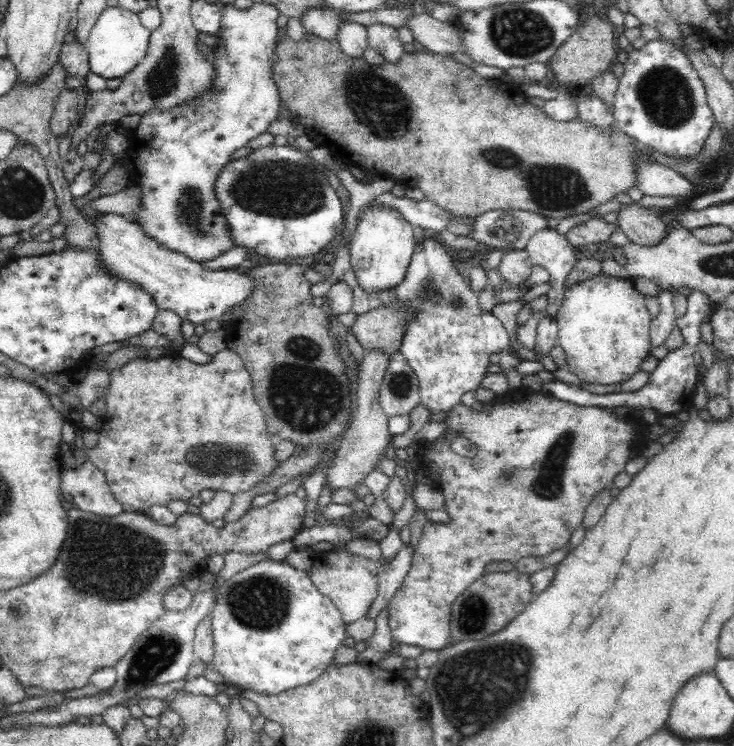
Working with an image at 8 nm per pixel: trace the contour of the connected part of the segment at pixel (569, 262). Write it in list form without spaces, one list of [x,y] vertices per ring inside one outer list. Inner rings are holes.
[[[540,230],[536,232],[526,246],[526,252],[530,254],[532,262],[536,266],[544,266],[550,272],[552,290],[548,292],[550,304],[546,310],[546,316],[556,318],[558,308],[562,306],[562,300],[566,296],[564,280],[570,274],[570,270],[576,264],[574,246],[566,240],[564,234],[556,234],[554,230]]]

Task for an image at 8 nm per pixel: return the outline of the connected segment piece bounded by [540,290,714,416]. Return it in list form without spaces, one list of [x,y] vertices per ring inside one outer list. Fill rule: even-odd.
[[[692,290],[692,294],[688,296],[688,312],[682,318],[678,318],[678,330],[684,338],[684,344],[680,348],[676,348],[674,352],[670,352],[664,360],[660,360],[660,366],[650,374],[648,386],[644,386],[636,392],[590,394],[590,392],[582,390],[580,386],[568,384],[568,382],[562,382],[562,380],[542,382],[540,390],[542,390],[542,394],[550,396],[556,402],[564,402],[564,404],[570,404],[570,406],[580,406],[580,408],[588,408],[588,406],[598,406],[598,408],[626,406],[632,412],[634,410],[648,412],[648,416],[676,416],[678,412],[694,410],[694,392],[696,392],[696,384],[700,380],[700,370],[694,362],[694,356],[696,356],[696,352],[700,352],[702,324],[708,324],[712,320],[712,314],[714,314],[714,306],[708,302],[708,296]]]

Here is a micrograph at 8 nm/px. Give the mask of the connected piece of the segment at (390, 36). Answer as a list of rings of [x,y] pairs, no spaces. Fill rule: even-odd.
[[[384,24],[368,26],[368,42],[370,42],[370,48],[376,50],[388,64],[400,62],[400,58],[406,54],[396,28],[392,26],[384,26]]]

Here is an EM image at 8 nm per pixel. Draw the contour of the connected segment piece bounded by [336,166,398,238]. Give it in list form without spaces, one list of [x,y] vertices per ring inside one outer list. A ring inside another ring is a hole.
[[[344,166],[342,170],[338,170],[336,174],[342,184],[344,184],[344,190],[348,192],[350,196],[350,210],[346,214],[346,224],[344,224],[344,232],[342,236],[344,238],[352,238],[354,232],[356,232],[356,224],[358,224],[358,218],[362,214],[362,210],[368,206],[368,204],[374,204],[378,196],[382,196],[384,192],[392,192],[396,186],[398,186],[398,178],[396,176],[378,176],[374,178],[372,182],[368,184],[362,184],[358,182],[350,172],[348,172],[348,166]]]

